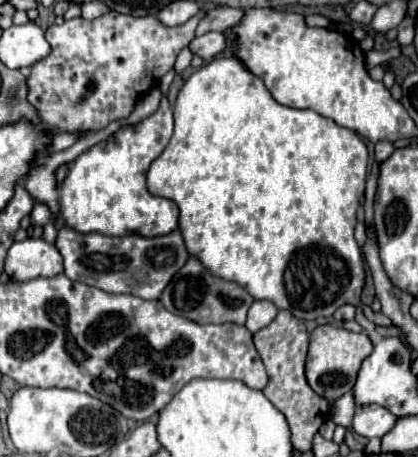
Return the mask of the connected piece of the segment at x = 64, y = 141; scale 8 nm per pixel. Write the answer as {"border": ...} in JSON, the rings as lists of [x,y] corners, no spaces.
{"border":[[[60,133],[54,135],[50,146],[48,146],[48,152],[62,151],[72,146],[78,139],[77,133]]]}

